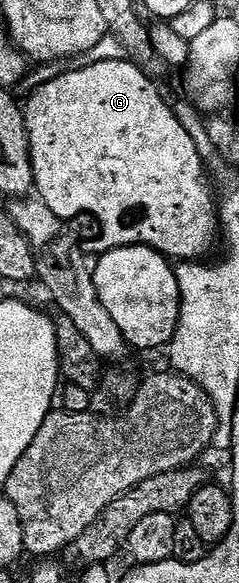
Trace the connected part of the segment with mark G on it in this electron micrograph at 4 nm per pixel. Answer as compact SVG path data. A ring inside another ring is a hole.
M116 61L114 63L87 63L86 65L82 65L83 67L79 67L76 71L67 71L64 75L59 75L56 79L51 79L48 83L43 83L39 88L36 89L35 92L32 93L31 96L28 97L27 103L25 99L25 114L27 117L27 140L29 141L29 149L31 150L31 168L33 169L33 173L35 174L35 185L34 190L37 192L38 198L42 199L45 205L49 205L49 209L53 209L53 213L57 213L57 217L64 221L70 221L70 219L75 219L78 215L88 215L91 219L96 219L99 222L99 232L96 233L95 239L87 239L84 243L81 243L82 250L84 252L90 253L92 256L98 257L103 254L105 251L112 251L113 249L117 249L118 247L138 247L140 245L144 247L153 247L160 251L161 254L166 255L168 259L172 261L199 261L204 257L210 256L207 255L211 251L211 246L214 245L215 239L217 243L217 236L221 231L221 215L217 210L217 199L215 203L215 199L211 196L211 187L207 184L207 175L203 172L203 159L199 156L199 147L195 144L195 139L190 135L189 132L183 128L183 123L181 120L175 116L175 111L170 107L169 104L163 100L163 95L159 92L159 87L154 83L153 80L150 79L148 72L144 70L144 68L140 66L136 66L134 62L131 61ZM136 211L139 216L136 217L135 223L127 223L127 218L130 217L131 214Z

